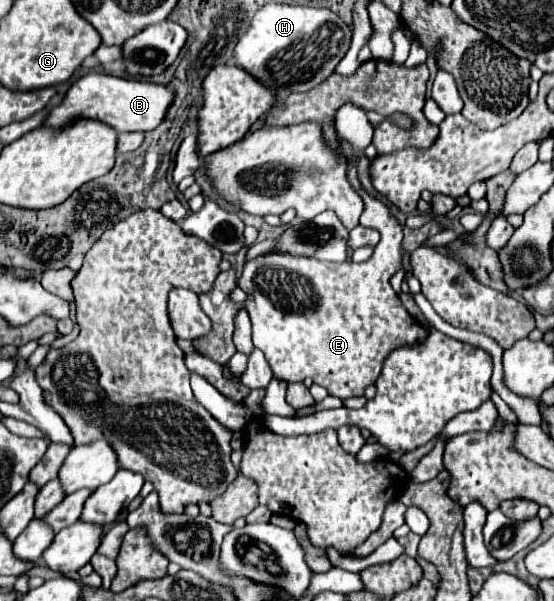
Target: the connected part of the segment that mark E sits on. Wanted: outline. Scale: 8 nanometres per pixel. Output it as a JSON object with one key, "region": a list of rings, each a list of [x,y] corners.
{"region":[[[351,103],[342,106],[337,112],[337,132],[353,148],[353,156],[347,158],[347,178],[365,202],[361,224],[375,228],[381,234],[381,240],[375,246],[373,256],[359,264],[357,262],[339,264],[339,262],[321,262],[315,258],[301,258],[301,256],[263,254],[257,256],[255,260],[245,262],[243,274],[239,278],[239,288],[247,294],[245,310],[249,312],[253,322],[253,344],[255,348],[263,350],[273,374],[285,382],[303,382],[305,378],[311,378],[315,384],[327,388],[331,396],[337,396],[341,400],[351,396],[361,396],[365,388],[377,380],[383,360],[391,350],[427,338],[427,330],[415,322],[415,318],[407,312],[397,292],[389,284],[393,272],[401,268],[403,226],[391,214],[391,206],[381,198],[369,194],[357,176],[359,152],[363,152],[371,144],[374,132],[366,113],[361,111],[363,110]]]}

